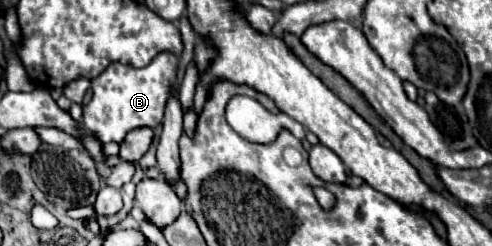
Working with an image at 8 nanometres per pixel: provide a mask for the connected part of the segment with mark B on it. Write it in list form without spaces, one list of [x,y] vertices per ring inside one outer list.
[[[161,52],[148,66],[144,66],[140,70],[134,66],[112,66],[110,64],[98,78],[92,80],[92,92],[94,92],[92,100],[86,106],[82,106],[84,126],[90,126],[90,130],[94,130],[98,134],[98,138],[102,138],[104,144],[106,142],[122,142],[130,130],[140,128],[140,126],[156,128],[164,118],[164,108],[172,94],[176,72],[178,72],[178,58],[170,52]]]

